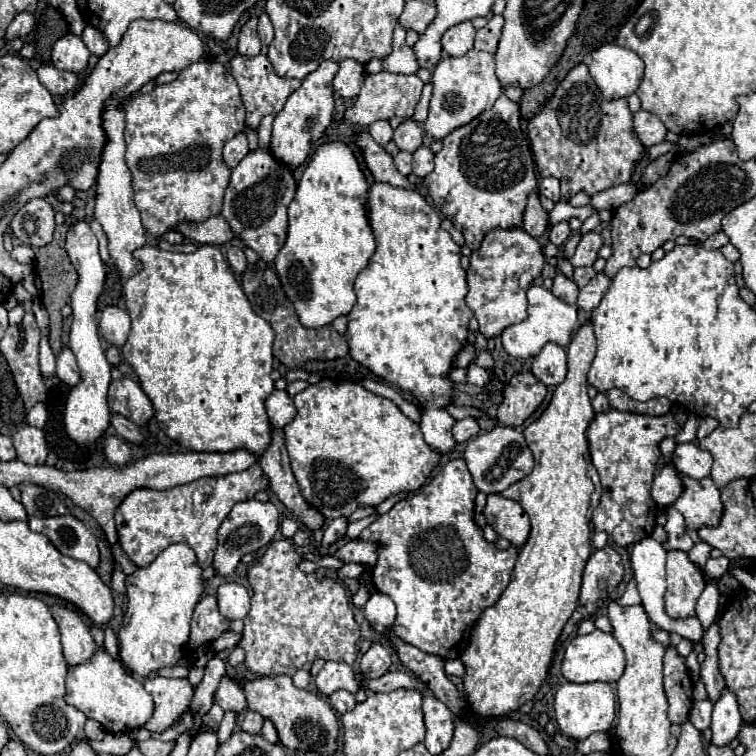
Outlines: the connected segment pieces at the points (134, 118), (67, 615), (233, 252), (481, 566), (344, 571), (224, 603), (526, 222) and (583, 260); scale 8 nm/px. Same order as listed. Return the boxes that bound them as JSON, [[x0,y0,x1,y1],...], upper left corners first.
[[125,59,245,239],[51,605,97,665],[227,247,247,273],[359,459,517,659],[337,563,363,581],[217,581,249,619],[523,191,547,237],[569,233,603,267]]

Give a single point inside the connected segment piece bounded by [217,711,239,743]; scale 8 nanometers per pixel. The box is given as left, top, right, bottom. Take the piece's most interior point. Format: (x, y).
(227, 725)

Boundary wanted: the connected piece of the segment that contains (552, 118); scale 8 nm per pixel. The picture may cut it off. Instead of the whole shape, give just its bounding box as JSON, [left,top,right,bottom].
[527,65,645,199]

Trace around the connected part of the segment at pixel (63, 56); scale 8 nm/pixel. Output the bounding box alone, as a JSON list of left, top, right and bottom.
[51,35,89,73]

